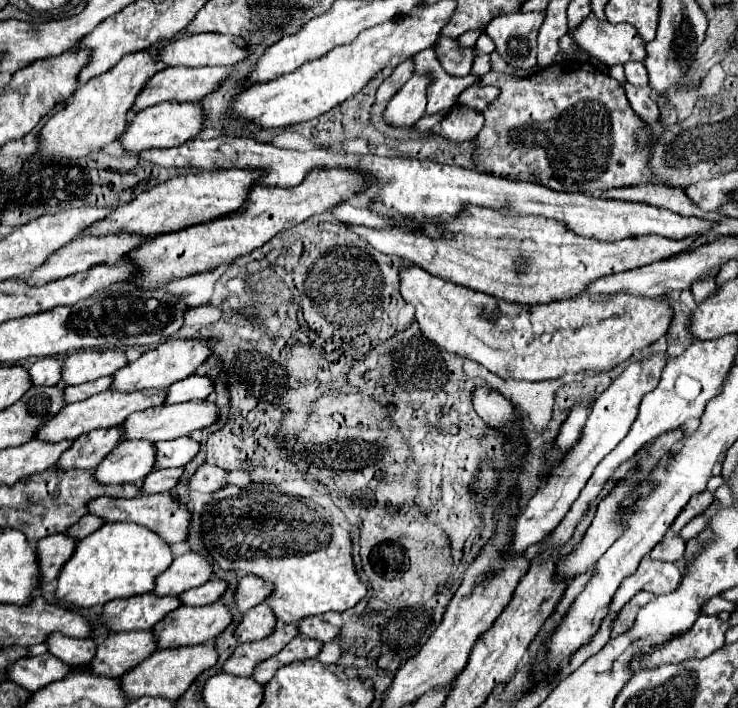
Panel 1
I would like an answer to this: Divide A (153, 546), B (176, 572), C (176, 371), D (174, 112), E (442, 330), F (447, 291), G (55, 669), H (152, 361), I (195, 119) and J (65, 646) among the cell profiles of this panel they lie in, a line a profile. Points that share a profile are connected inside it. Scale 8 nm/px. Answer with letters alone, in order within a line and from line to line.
A
B
C H
D I
E F
G
J

